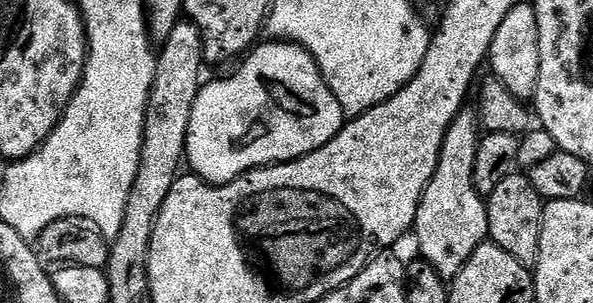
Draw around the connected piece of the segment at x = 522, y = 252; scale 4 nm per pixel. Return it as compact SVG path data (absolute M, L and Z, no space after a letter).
M530 174L507 175L501 181L501 185L497 185L497 189L493 189L493 193L486 196L485 202L489 221L487 234L490 242L505 249L505 253L511 254L512 257L517 257L517 261L521 261L523 267L534 268L535 261L539 258L539 238L543 228L545 200L539 196L537 189L533 189Z

